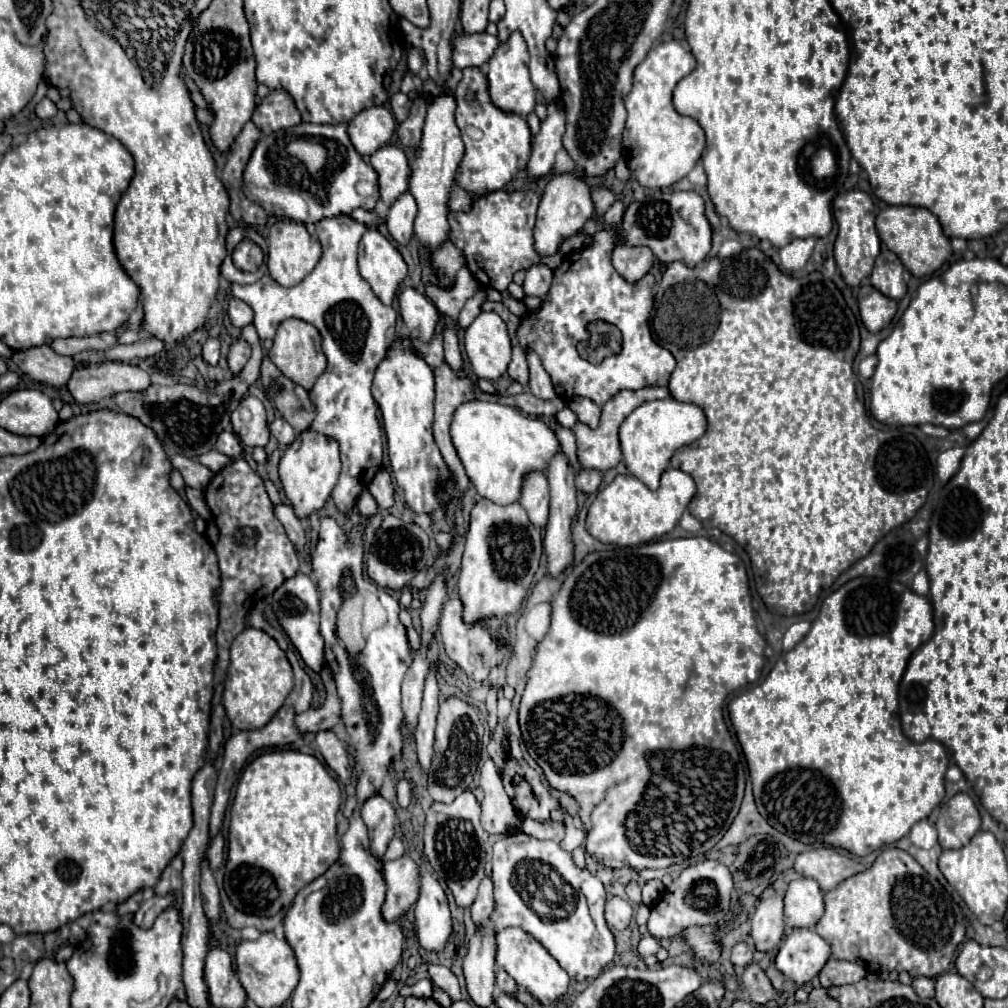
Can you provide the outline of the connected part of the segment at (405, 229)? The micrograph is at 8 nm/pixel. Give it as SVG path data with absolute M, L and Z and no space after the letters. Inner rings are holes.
M410 191L402 193L396 203L390 207L386 225L390 235L394 237L396 243L406 245L412 239L412 225L414 225L414 217L416 217L416 201L410 195Z

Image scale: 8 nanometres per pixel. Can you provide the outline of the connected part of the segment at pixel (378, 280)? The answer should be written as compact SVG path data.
M368 229L360 241L358 269L372 287L372 293L384 305L392 305L408 267L398 249L380 231Z

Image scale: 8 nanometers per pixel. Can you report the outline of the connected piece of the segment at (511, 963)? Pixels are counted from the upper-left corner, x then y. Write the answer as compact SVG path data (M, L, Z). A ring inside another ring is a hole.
M506 927L496 933L496 963L502 965L518 985L526 985L540 1003L550 1003L568 989L570 977L566 969L560 967L560 963L546 951L546 947L542 947L542 943L538 943L538 939L526 935L520 927Z

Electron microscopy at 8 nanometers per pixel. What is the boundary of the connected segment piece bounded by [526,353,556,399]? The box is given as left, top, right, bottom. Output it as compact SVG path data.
M528 353L526 359L528 359L528 365L530 365L530 383L528 383L530 393L538 399L554 399L556 393L554 393L554 387L550 383L550 375L544 371L538 355Z

